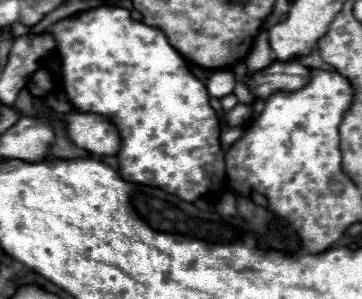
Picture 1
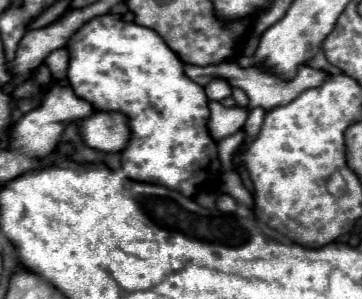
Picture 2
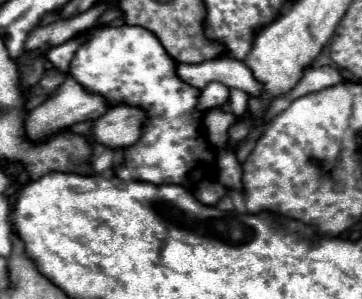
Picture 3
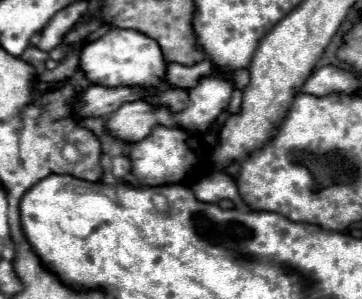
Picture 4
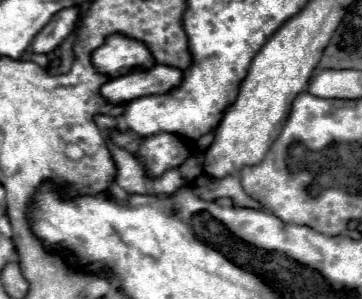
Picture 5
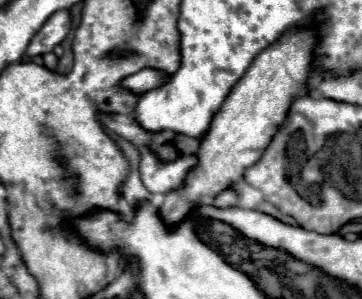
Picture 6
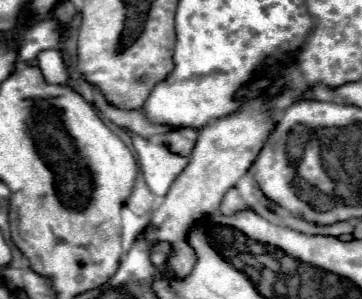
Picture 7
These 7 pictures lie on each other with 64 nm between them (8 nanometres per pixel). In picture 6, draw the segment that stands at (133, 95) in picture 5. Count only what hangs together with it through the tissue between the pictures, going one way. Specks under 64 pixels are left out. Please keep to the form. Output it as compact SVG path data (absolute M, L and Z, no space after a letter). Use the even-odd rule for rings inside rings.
M144 68L136 74L130 74L126 76L122 82L120 82L120 88L126 90L126 92L132 92L136 96L148 92L148 90L154 90L154 88L160 88L164 86L166 82L170 80L170 74L162 72L162 70L156 70L156 68Z

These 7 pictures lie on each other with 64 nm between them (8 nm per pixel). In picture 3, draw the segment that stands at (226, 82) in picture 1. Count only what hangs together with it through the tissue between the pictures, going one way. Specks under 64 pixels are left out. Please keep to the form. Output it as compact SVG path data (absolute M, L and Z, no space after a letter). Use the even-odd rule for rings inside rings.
M212 82L208 84L202 92L200 92L200 100L198 100L198 108L200 110L210 110L216 106L222 106L230 96L230 88L220 84L220 82Z

